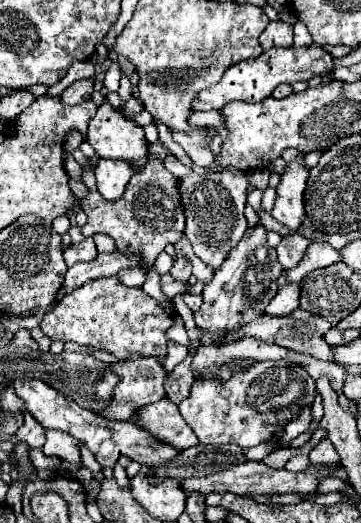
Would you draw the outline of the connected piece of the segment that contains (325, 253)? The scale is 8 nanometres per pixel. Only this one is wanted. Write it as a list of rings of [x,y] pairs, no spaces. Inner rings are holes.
[[[314,239],[314,241],[310,243],[310,247],[308,247],[308,253],[306,253],[304,261],[302,261],[300,265],[296,265],[296,269],[290,269],[290,271],[288,271],[288,277],[298,283],[300,277],[308,275],[310,271],[328,267],[328,265],[338,263],[338,261],[342,261],[340,251],[336,251],[336,249],[334,249],[328,241],[324,241],[324,239]]]

